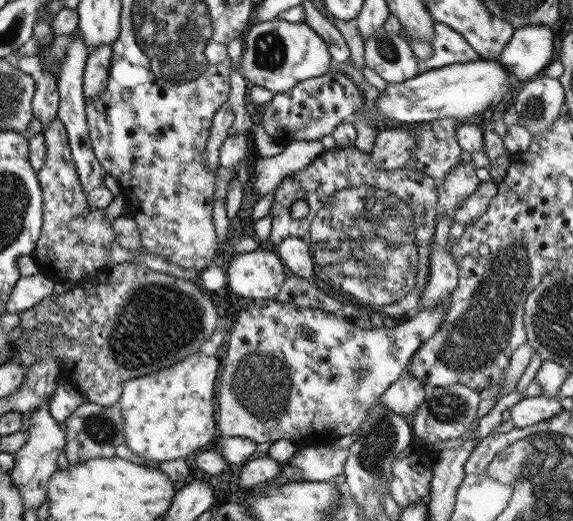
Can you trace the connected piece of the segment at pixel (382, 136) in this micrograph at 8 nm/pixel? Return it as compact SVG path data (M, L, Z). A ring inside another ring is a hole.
M398 126L396 128L387 127L385 130L375 135L373 148L369 157L371 165L375 169L399 170L405 166L409 160L409 150L413 148L413 137L405 131L408 126Z

